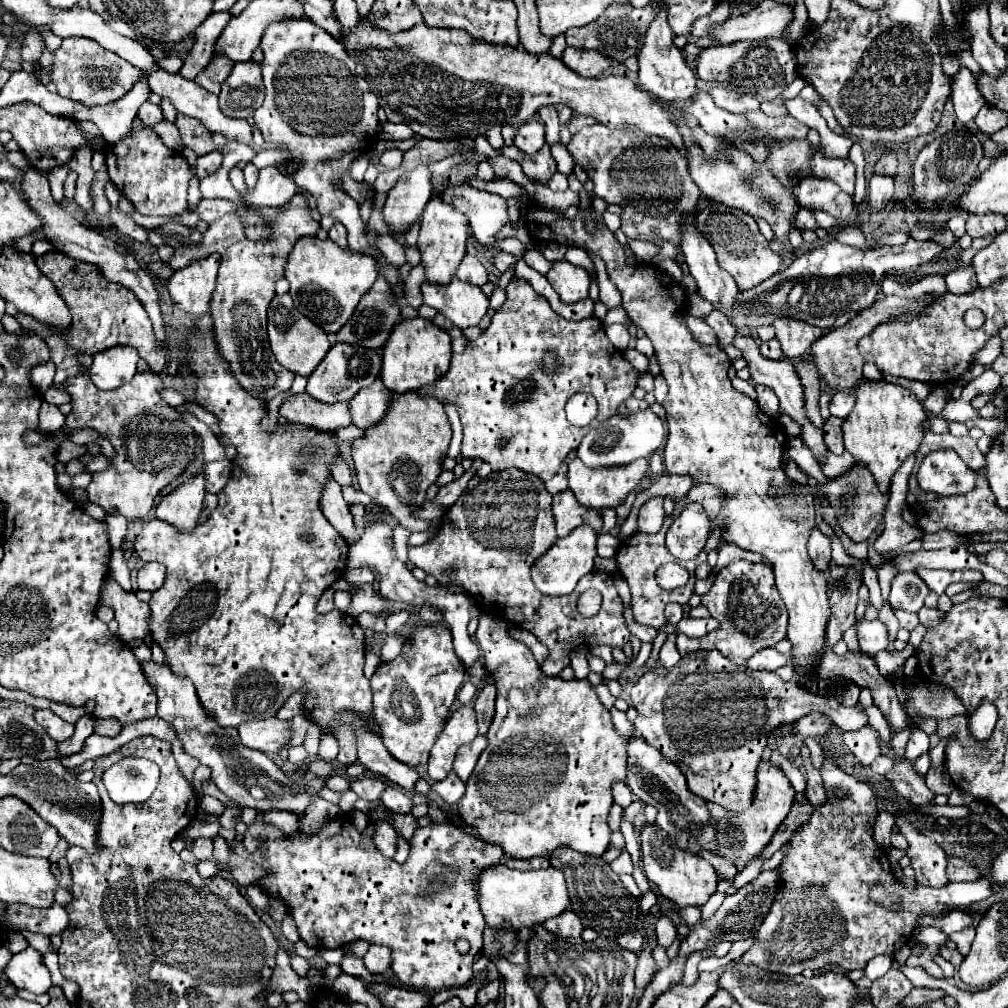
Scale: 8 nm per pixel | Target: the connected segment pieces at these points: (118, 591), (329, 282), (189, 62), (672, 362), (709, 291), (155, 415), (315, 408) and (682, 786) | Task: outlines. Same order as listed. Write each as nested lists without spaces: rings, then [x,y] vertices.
[[[108,577],[106,583],[102,585],[100,601],[116,611],[116,621],[120,625],[118,637],[122,641],[146,639],[150,635],[148,605],[142,603],[134,593],[126,593],[112,577]]]
[[[318,237],[300,239],[286,265],[294,307],[326,333],[336,333],[350,319],[360,297],[372,287],[376,277],[376,261],[370,255],[342,249],[332,239],[320,241]]]
[[[212,13],[194,33],[194,47],[192,51],[186,55],[182,69],[178,71],[178,75],[182,75],[184,79],[194,79],[200,71],[206,69],[206,65],[210,63],[212,55],[214,55],[214,43],[222,31],[222,27],[226,27],[226,23],[230,21],[230,13]]]
[[[532,205],[526,213],[526,229],[532,237],[534,243],[548,243],[556,241],[564,247],[580,247],[588,255],[598,255],[606,263],[608,279],[620,289],[624,309],[632,323],[650,337],[656,359],[660,365],[660,375],[664,377],[668,385],[668,395],[664,401],[664,409],[668,411],[668,443],[664,449],[664,465],[668,473],[678,473],[678,475],[690,475],[694,483],[712,483],[718,485],[720,489],[726,491],[728,501],[722,509],[724,519],[716,519],[716,525],[722,521],[728,523],[728,533],[724,535],[726,541],[734,541],[742,549],[748,549],[752,553],[760,553],[766,561],[772,561],[774,573],[776,573],[776,589],[780,591],[786,609],[788,609],[788,641],[792,643],[792,665],[798,675],[798,681],[802,685],[808,685],[812,681],[812,671],[814,671],[814,659],[822,655],[824,651],[824,641],[826,641],[826,623],[830,619],[830,601],[828,601],[828,579],[824,571],[818,571],[806,551],[806,543],[810,537],[810,531],[814,529],[814,495],[812,491],[798,487],[792,483],[782,467],[782,453],[784,453],[784,435],[780,429],[774,429],[780,425],[772,417],[760,411],[758,403],[750,399],[744,393],[738,393],[728,379],[728,363],[730,357],[726,355],[724,349],[716,345],[704,345],[698,343],[692,335],[690,329],[686,327],[686,319],[682,315],[684,307],[684,295],[686,291],[680,285],[668,285],[668,283],[678,283],[676,279],[662,275],[662,271],[654,267],[646,267],[646,263],[638,261],[628,261],[626,257],[626,247],[618,243],[616,235],[604,225],[602,215],[592,213],[596,221],[596,229],[590,233],[584,227],[584,217],[578,211],[574,219],[568,219],[566,215],[558,211],[550,211],[544,207]]]
[[[692,215],[692,217],[682,217],[682,219],[680,219],[680,227],[682,227],[680,245],[682,245],[684,257],[686,257],[686,265],[688,265],[690,273],[692,273],[692,277],[694,277],[696,283],[698,283],[698,293],[700,293],[704,299],[708,299],[708,301],[714,305],[714,309],[718,309],[718,311],[730,315],[730,311],[732,311],[732,307],[734,307],[734,297],[736,297],[736,293],[740,291],[740,289],[736,287],[736,283],[734,283],[734,277],[730,277],[730,275],[718,265],[716,253],[714,253],[712,245],[710,245],[704,237],[700,237],[700,233],[698,233],[698,229],[696,229],[696,217],[694,217],[694,215]]]
[[[78,355],[82,373],[62,383],[72,405],[72,411],[66,415],[66,427],[90,427],[114,447],[114,457],[108,457],[108,467],[100,473],[92,473],[92,483],[86,489],[88,501],[100,505],[106,513],[118,513],[130,521],[146,519],[154,507],[156,495],[194,461],[196,433],[184,423],[182,413],[160,397],[160,391],[166,385],[156,373],[136,373],[132,383],[116,389],[116,393],[100,391],[86,375],[90,363],[90,355]]]
[[[308,393],[292,395],[286,403],[282,403],[280,417],[288,423],[308,425],[322,433],[336,433],[338,427],[346,427],[352,423],[348,403],[326,405],[316,401]]]
[[[638,733],[628,739],[628,787],[632,793],[648,805],[654,805],[658,809],[656,825],[664,829],[670,837],[678,839],[686,851],[700,855],[700,851],[710,851],[712,855],[718,855],[718,839],[716,839],[716,827],[710,825],[710,811],[706,807],[706,801],[696,797],[688,787],[686,779],[680,771],[680,767],[668,759],[662,757],[662,753],[654,747],[650,747]]]

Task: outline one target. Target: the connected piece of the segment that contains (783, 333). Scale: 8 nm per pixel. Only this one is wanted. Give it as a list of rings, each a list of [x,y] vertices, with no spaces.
[[[776,317],[774,329],[776,329],[776,339],[782,343],[782,353],[788,359],[802,357],[810,349],[810,345],[828,331],[790,317]]]

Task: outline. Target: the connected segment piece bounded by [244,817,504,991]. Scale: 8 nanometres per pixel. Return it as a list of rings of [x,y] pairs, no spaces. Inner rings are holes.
[[[256,817],[244,835],[244,845],[250,853],[254,853],[260,839],[266,845],[264,859],[268,865],[268,877],[264,879],[264,889],[268,893],[280,893],[298,925],[300,937],[314,949],[336,949],[356,939],[364,939],[392,949],[392,969],[404,987],[438,991],[442,987],[466,985],[472,979],[470,965],[474,955],[482,949],[482,929],[486,927],[478,905],[478,891],[474,891],[474,879],[478,879],[478,871],[482,871],[482,867],[500,865],[504,857],[502,847],[466,833],[452,821],[432,821],[428,827],[418,827],[414,831],[412,851],[404,865],[398,865],[394,859],[384,857],[372,843],[372,825],[368,825],[364,833],[358,833],[346,819],[348,817],[338,817],[324,823],[322,831],[314,837],[304,833],[286,837],[278,827],[266,825],[260,817]],[[458,939],[466,939],[470,943],[470,951],[466,955],[458,953]]]

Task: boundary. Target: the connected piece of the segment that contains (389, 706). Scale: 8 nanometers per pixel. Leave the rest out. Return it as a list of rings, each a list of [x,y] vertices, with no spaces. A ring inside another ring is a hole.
[[[444,625],[416,627],[414,633],[406,637],[402,653],[376,669],[370,679],[374,719],[386,749],[398,761],[412,767],[426,767],[430,749],[446,725],[464,679],[466,669],[456,657],[452,635]]]

